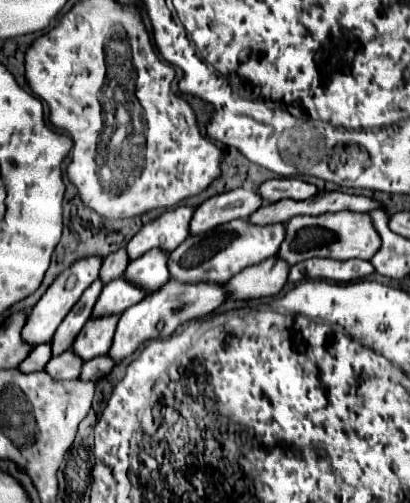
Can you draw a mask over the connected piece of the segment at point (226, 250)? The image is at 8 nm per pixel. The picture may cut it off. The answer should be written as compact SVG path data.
M235 219L227 225L215 227L199 237L187 237L175 251L169 253L167 269L171 279L181 283L225 283L235 273L243 271L249 265L265 261L275 255L279 249L279 241L283 241L283 223L277 225L251 225L247 219Z

